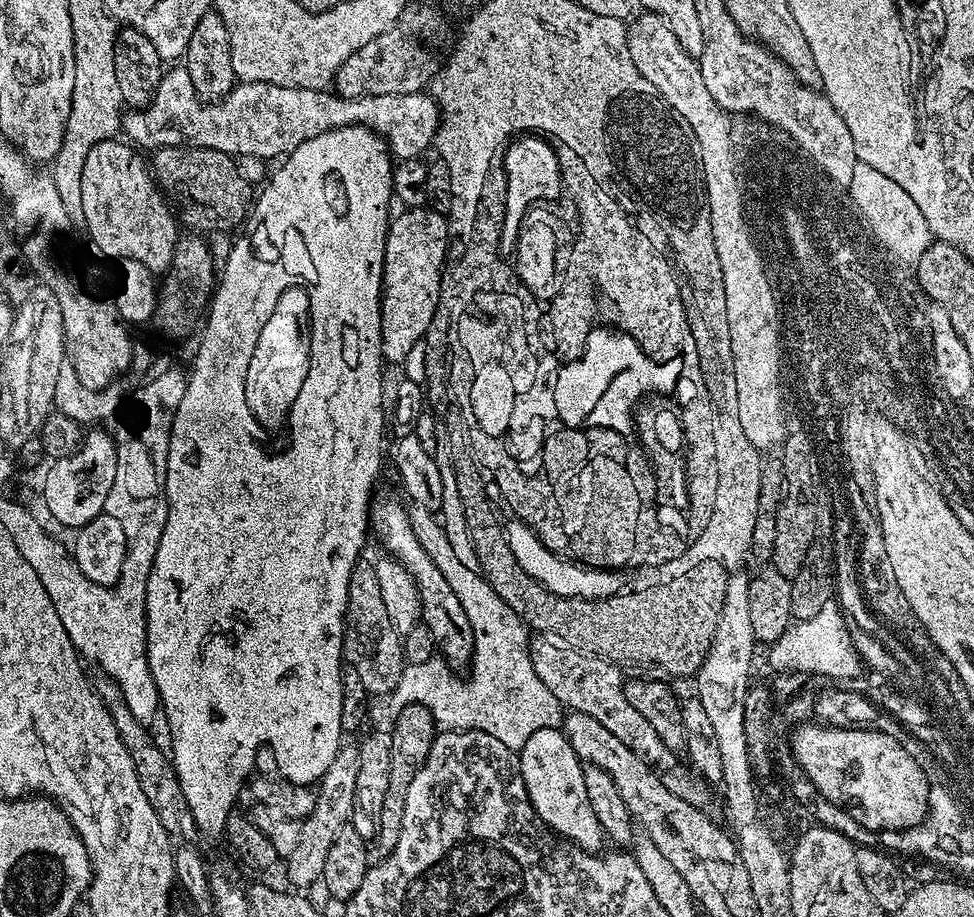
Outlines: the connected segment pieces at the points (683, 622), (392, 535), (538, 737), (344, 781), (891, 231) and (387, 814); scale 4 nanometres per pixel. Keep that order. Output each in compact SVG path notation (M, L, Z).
M460 480L458 484L472 484L472 488L464 488L465 520L468 527L468 538L473 544L474 554L480 563L479 571L488 581L498 598L518 614L518 618L528 625L533 633L541 636L551 636L552 639L577 648L589 656L598 656L601 660L621 662L629 660L632 664L657 664L664 672L672 676L695 677L710 646L714 642L714 634L722 618L722 604L726 602L726 588L728 586L729 569L723 568L713 560L702 560L693 563L688 576L676 576L669 584L656 584L653 588L640 588L637 592L621 591L608 599L580 600L578 597L559 597L550 593L539 584L514 558L514 551L508 545L505 525L495 520L494 508L484 508L485 493L480 496L480 489L476 488L476 480Z
M377 491L370 509L371 535L377 536L388 551L385 553L413 576L421 602L422 622L433 632L439 655L447 660L453 669L467 669L471 665L476 650L470 618L466 618L466 610L462 610L462 602L458 602L458 594L450 590L450 582L442 578L442 570L438 570L430 554L422 550L422 544L418 542L418 536L414 534L409 505L405 504L392 492Z
M543 728L535 734L530 734L530 738L526 738L526 742L518 749L518 755L522 780L526 782L526 792L541 822L548 825L556 835L563 836L587 852L599 853L605 847L603 844L606 844L604 827L600 825L598 818L594 818L590 798L586 798L585 765L576 755L574 746L570 746L568 737L560 728Z
M341 747L339 754L330 762L330 770L315 789L316 809L303 821L300 826L298 836L298 847L294 854L286 858L288 864L288 880L293 884L291 887L296 890L308 890L311 884L319 885L324 875L326 866L326 854L330 851L330 846L334 846L334 838L338 838L338 830L349 827L348 820L356 808L356 791L358 790L358 766L360 765L359 747Z
M857 161L854 166L854 196L858 204L864 208L864 214L868 216L872 228L876 234L890 244L890 248L898 254L904 262L915 263L926 252L932 243L932 235L922 210L914 203L914 198L899 186L898 182L892 184L892 180L886 180L886 176L874 172L873 166L865 166Z
M411 704L399 709L395 715L396 725L390 728L392 737L390 786L386 786L386 799L382 802L382 810L378 817L380 825L376 828L376 840L384 850L391 850L394 846L398 846L398 838L402 834L402 814L406 814L406 790L410 790L410 782L414 782L414 774L422 770L438 735L430 710L426 710L421 704Z

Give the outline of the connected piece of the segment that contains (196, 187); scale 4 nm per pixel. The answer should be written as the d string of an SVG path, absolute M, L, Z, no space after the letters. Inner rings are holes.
M157 148L150 156L150 171L161 192L170 197L181 225L189 224L189 229L202 234L208 232L224 232L227 228L239 229L254 203L254 188L247 178L240 173L240 165L233 157L222 150L209 148Z

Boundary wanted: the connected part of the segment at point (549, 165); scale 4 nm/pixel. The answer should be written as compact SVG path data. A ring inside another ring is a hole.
M526 134L515 139L505 149L502 164L503 162L506 174L506 197L502 202L505 206L505 220L499 242L499 254L508 260L515 257L518 230L529 210L537 204L554 202L552 200L556 199L560 192L563 193L564 187L558 156L553 145L543 137Z

